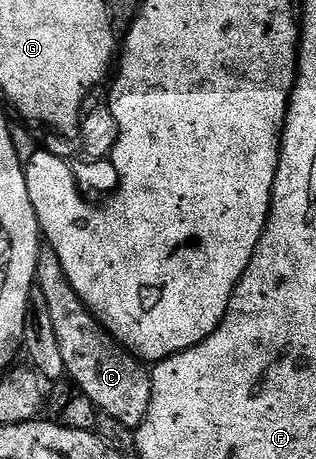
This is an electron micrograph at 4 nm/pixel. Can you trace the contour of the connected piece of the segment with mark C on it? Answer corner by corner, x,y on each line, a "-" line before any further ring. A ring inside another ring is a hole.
48,245
42,248
36,273
36,285
40,293
44,293
69,382
88,396
101,414
114,417
125,427
138,428
145,421
152,401
150,371
98,324
84,301
80,301
76,289
72,289
64,273
64,265
60,265
60,257
56,257

